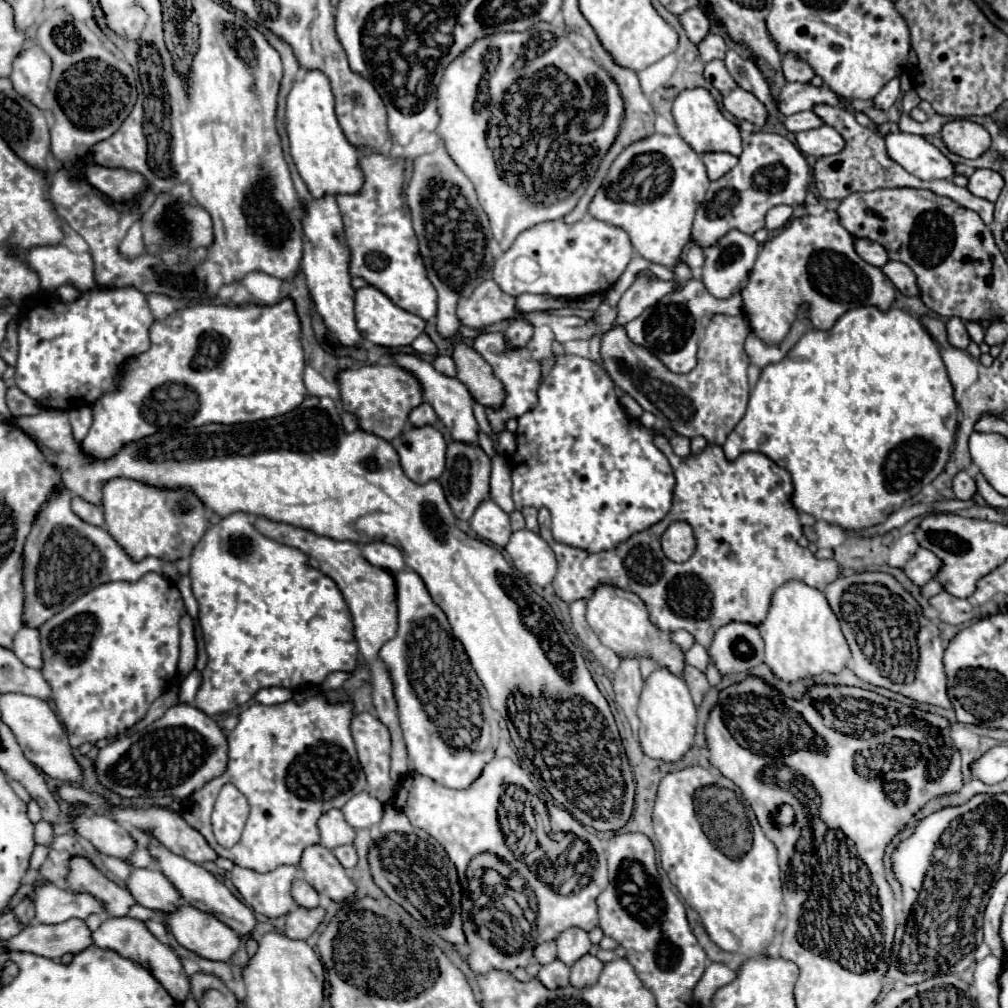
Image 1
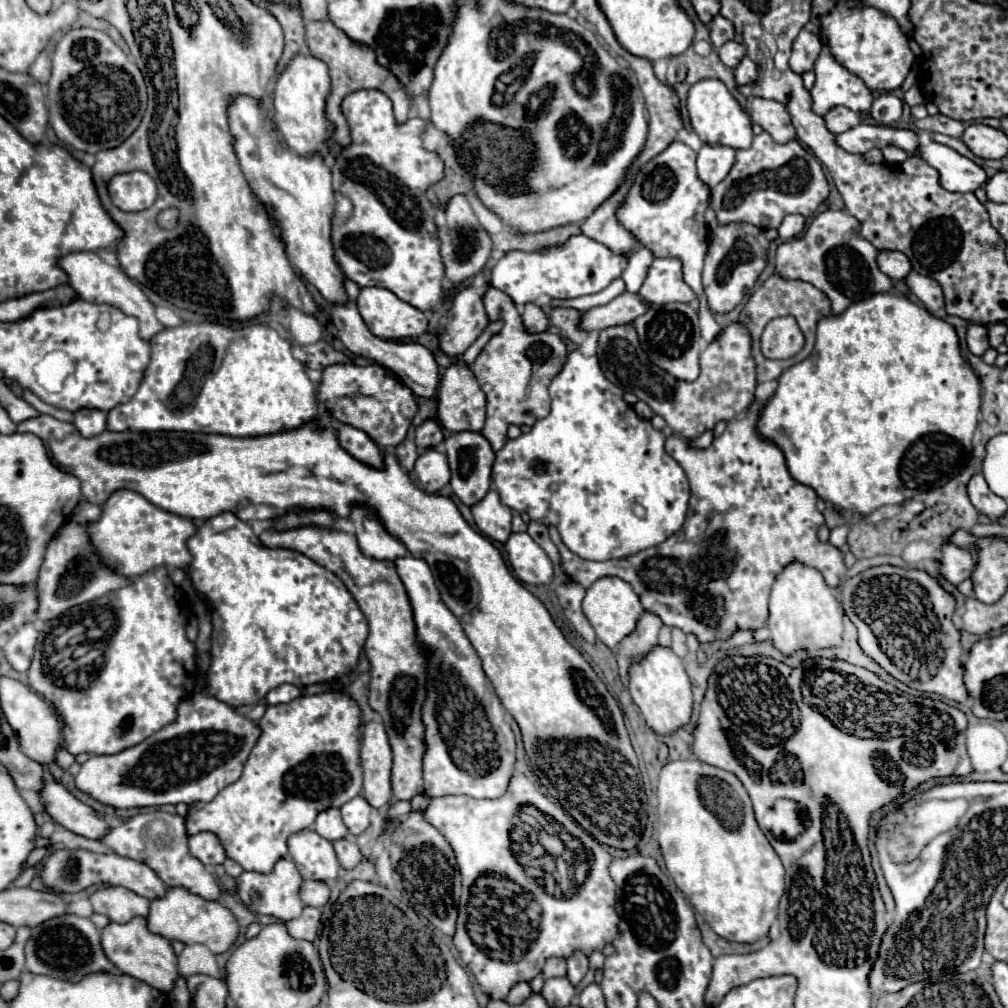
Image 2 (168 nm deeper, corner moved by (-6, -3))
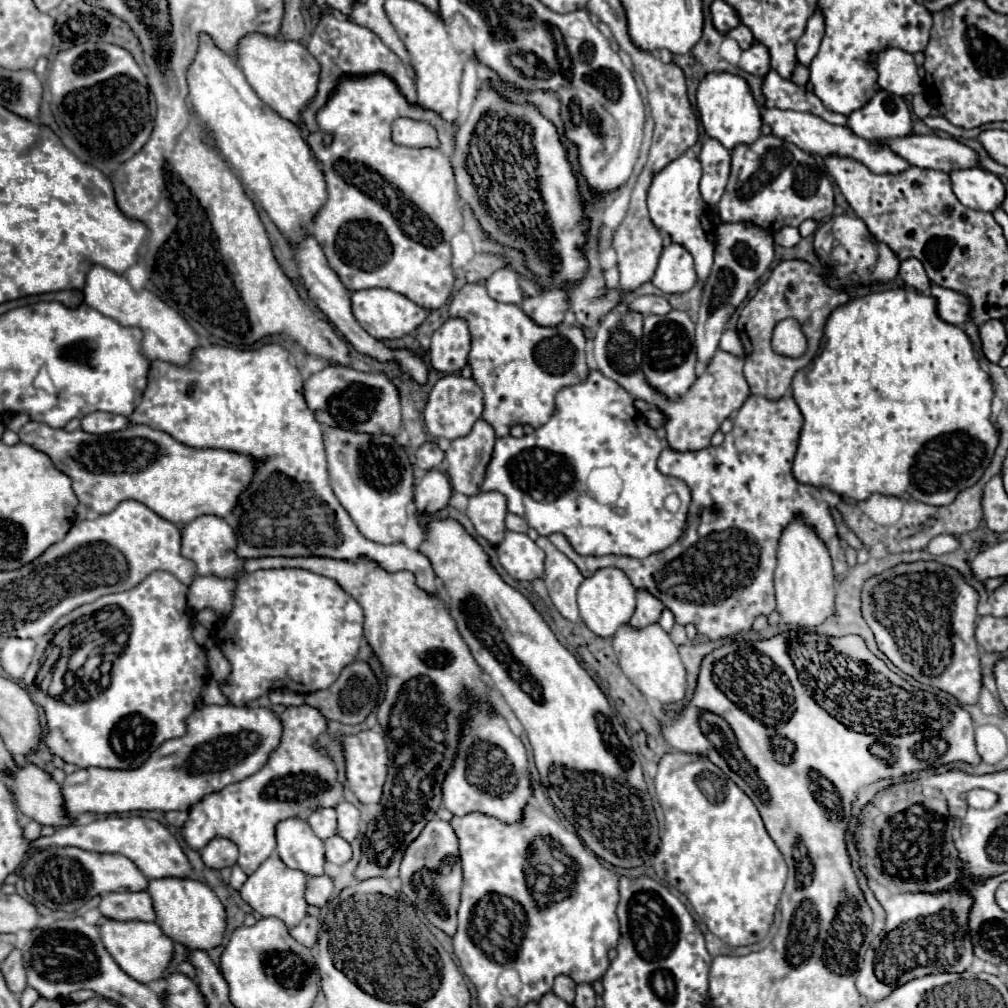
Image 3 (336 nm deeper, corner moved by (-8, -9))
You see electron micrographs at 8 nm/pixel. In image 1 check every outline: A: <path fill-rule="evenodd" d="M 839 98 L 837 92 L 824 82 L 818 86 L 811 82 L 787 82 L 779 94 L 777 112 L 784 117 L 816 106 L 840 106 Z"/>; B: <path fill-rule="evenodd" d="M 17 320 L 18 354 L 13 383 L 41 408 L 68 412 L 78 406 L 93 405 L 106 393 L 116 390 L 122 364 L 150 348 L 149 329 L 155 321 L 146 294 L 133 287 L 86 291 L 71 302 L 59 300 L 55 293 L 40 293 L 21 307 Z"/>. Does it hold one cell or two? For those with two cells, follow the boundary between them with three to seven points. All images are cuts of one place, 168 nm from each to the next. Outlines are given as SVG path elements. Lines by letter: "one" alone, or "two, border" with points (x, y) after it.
A: one
B: one

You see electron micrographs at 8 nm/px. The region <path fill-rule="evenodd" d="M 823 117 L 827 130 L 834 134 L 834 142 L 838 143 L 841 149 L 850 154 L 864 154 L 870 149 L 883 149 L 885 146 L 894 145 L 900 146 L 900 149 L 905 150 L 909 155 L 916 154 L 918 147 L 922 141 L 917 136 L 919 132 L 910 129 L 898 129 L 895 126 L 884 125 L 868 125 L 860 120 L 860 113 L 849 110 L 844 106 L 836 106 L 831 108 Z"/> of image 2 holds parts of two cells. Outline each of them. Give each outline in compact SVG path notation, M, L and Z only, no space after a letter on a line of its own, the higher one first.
M844 106L831 108L831 110L822 117L827 130L830 130L834 135L843 133L862 123L862 120L860 120L860 113L849 110Z
M860 123L843 133L834 135L834 142L850 154L864 154L870 149L883 149L885 146L900 146L909 155L916 154L922 141L919 132L898 129L895 126L868 125Z

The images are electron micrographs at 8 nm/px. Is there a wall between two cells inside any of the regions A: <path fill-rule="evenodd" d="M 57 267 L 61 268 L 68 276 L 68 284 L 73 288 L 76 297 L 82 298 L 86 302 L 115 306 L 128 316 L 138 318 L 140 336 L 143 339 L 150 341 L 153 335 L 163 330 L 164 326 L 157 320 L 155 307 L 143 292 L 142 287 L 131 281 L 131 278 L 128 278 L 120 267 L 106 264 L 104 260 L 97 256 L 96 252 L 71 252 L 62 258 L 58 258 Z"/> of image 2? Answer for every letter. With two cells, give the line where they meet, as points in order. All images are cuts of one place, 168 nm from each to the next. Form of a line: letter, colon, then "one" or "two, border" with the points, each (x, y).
A: one

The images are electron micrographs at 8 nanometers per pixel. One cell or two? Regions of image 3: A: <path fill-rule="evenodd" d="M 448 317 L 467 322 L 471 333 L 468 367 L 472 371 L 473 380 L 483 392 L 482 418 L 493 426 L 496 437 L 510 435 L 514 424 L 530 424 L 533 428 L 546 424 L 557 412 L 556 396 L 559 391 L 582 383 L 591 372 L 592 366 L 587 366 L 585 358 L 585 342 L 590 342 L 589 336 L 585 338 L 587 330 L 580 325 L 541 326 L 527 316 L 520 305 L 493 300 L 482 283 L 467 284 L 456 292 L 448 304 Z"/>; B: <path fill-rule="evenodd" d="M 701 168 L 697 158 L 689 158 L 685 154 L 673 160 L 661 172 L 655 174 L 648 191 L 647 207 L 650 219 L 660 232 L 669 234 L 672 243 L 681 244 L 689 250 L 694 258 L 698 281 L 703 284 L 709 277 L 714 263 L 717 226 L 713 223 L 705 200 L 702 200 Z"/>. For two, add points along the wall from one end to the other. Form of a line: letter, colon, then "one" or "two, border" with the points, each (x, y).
A: one
B: one

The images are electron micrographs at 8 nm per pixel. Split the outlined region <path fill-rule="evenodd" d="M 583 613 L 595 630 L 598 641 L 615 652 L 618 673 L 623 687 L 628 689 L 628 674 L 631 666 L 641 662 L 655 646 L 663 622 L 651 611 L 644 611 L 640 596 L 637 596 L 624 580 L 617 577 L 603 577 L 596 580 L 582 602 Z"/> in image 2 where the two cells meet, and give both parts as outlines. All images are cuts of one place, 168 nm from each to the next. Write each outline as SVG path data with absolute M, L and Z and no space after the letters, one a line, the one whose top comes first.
M617 577L599 578L590 588L587 588L582 609L595 630L598 641L613 652L626 636L632 634L636 628L636 622L639 622L640 615L644 611L640 596L635 594L631 585Z
M643 611L636 628L619 643L615 655L618 673L623 687L628 689L628 674L631 666L641 662L655 646L663 622L651 611Z

